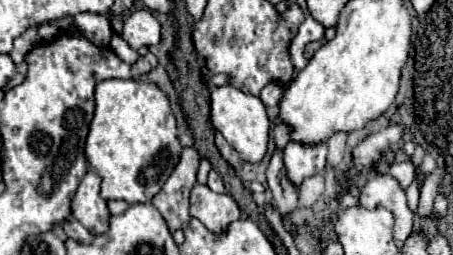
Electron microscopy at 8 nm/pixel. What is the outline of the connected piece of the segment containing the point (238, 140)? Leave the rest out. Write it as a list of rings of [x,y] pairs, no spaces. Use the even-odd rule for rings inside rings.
[[[222,85],[216,87],[210,93],[210,123],[216,131],[224,135],[224,139],[240,153],[240,157],[248,163],[260,163],[262,157],[266,155],[268,147],[268,131],[270,131],[270,121],[264,109],[264,103],[254,97],[238,91],[232,85]]]

